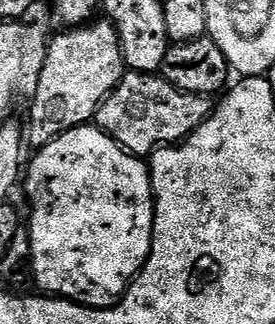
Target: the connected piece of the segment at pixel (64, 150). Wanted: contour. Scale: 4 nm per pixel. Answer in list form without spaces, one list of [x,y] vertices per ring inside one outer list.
[[[83,126],[73,128],[67,132],[61,132],[52,142],[48,142],[43,148],[33,153],[28,167],[24,172],[24,188],[26,184],[26,196],[34,209],[30,212],[30,258],[32,272],[34,268],[34,280],[39,284],[41,291],[53,294],[59,298],[72,298],[76,304],[84,304],[88,308],[112,308],[115,303],[126,295],[126,289],[141,272],[146,264],[146,259],[152,250],[152,238],[154,237],[154,187],[150,181],[150,169],[145,159],[139,158],[121,148],[109,134],[103,132],[97,126]]]

